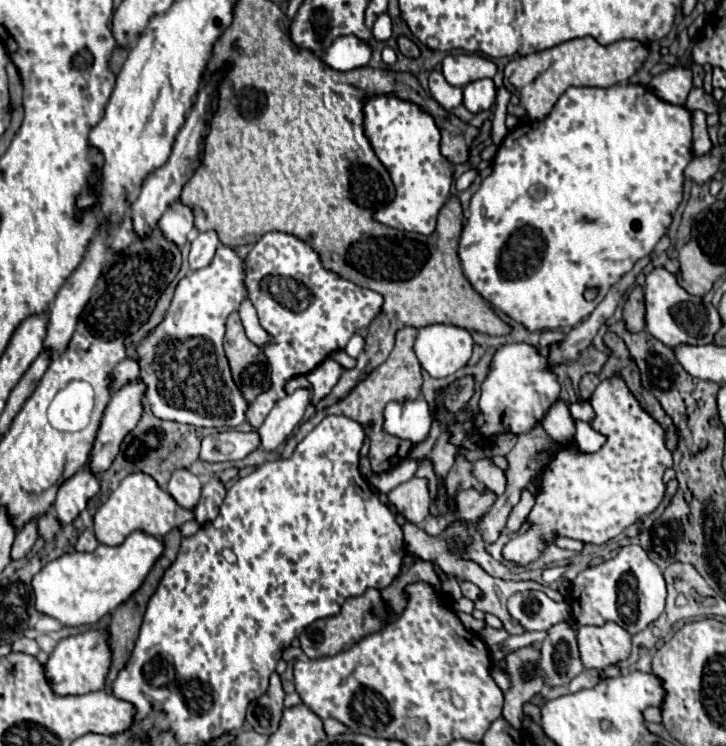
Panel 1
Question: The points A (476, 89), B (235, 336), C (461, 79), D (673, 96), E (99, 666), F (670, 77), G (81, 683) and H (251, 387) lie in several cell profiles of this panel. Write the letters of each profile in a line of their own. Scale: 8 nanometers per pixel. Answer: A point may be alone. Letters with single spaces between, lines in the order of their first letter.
A
B H
C
D F
E G

